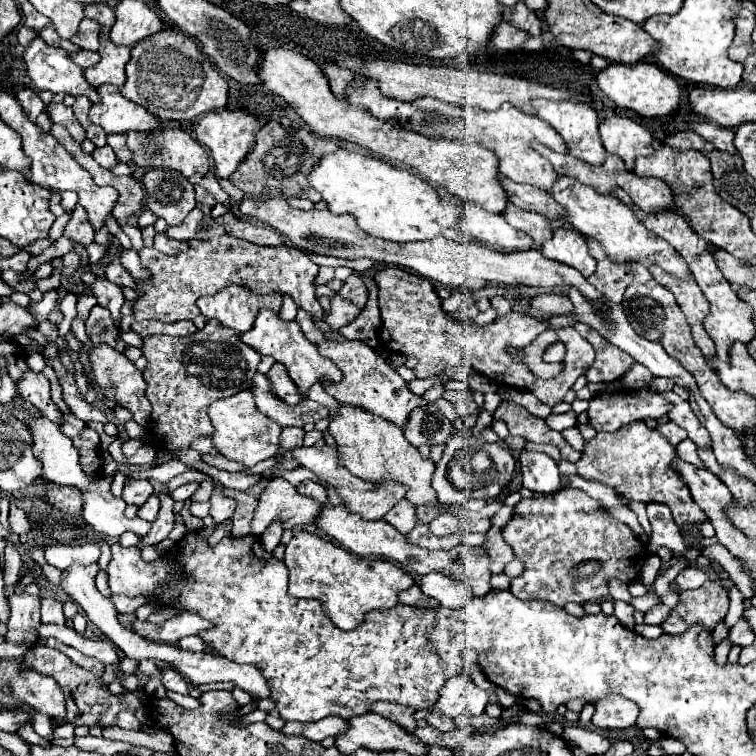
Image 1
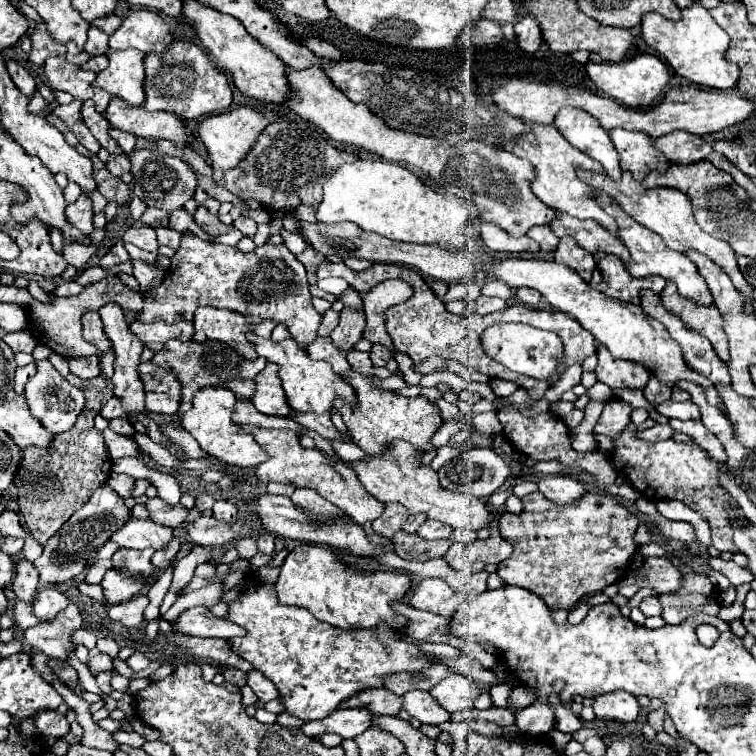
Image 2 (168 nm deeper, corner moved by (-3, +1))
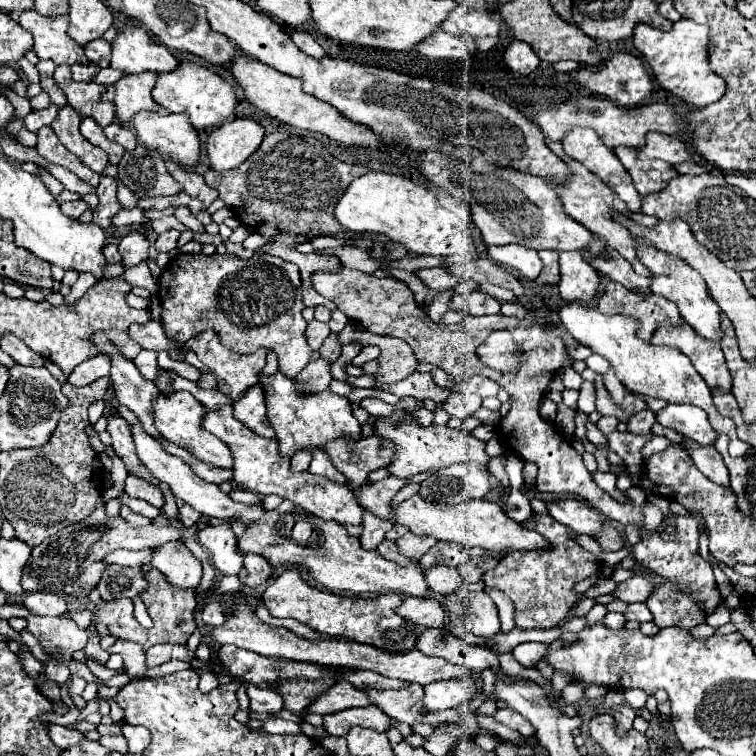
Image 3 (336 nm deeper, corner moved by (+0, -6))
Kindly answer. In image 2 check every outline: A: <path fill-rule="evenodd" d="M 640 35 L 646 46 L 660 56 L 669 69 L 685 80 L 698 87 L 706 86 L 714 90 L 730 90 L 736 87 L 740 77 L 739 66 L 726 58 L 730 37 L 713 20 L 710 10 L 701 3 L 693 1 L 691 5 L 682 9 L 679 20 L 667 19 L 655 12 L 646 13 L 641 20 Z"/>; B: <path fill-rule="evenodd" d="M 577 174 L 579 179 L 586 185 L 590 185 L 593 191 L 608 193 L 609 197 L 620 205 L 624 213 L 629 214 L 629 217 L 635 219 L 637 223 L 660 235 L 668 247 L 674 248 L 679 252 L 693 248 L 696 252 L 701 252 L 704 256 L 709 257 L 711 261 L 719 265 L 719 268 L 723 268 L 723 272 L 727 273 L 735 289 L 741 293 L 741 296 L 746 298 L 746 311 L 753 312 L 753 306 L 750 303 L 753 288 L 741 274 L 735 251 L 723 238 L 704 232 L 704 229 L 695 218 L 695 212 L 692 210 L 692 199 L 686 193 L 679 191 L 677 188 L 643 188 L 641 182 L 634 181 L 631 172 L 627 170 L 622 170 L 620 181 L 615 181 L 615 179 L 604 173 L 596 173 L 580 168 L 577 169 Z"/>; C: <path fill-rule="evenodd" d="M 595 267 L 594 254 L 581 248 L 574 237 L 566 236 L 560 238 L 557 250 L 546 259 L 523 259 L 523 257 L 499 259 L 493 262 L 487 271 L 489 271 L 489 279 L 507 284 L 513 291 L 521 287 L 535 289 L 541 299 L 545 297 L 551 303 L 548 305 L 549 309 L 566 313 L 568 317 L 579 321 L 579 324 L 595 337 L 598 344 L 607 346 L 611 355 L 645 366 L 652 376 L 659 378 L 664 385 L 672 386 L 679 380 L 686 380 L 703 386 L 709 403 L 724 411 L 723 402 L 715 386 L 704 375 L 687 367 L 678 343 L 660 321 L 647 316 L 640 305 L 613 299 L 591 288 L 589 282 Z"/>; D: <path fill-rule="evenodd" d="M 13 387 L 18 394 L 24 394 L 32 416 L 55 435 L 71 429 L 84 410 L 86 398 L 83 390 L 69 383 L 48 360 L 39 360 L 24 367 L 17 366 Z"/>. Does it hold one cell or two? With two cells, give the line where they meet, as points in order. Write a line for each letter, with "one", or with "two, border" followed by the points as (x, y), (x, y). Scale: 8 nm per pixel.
A: one
B: one
C: two, border (550, 256), (566, 264), (588, 282)
D: two, border (36, 362), (36, 372), (24, 385), (24, 393)

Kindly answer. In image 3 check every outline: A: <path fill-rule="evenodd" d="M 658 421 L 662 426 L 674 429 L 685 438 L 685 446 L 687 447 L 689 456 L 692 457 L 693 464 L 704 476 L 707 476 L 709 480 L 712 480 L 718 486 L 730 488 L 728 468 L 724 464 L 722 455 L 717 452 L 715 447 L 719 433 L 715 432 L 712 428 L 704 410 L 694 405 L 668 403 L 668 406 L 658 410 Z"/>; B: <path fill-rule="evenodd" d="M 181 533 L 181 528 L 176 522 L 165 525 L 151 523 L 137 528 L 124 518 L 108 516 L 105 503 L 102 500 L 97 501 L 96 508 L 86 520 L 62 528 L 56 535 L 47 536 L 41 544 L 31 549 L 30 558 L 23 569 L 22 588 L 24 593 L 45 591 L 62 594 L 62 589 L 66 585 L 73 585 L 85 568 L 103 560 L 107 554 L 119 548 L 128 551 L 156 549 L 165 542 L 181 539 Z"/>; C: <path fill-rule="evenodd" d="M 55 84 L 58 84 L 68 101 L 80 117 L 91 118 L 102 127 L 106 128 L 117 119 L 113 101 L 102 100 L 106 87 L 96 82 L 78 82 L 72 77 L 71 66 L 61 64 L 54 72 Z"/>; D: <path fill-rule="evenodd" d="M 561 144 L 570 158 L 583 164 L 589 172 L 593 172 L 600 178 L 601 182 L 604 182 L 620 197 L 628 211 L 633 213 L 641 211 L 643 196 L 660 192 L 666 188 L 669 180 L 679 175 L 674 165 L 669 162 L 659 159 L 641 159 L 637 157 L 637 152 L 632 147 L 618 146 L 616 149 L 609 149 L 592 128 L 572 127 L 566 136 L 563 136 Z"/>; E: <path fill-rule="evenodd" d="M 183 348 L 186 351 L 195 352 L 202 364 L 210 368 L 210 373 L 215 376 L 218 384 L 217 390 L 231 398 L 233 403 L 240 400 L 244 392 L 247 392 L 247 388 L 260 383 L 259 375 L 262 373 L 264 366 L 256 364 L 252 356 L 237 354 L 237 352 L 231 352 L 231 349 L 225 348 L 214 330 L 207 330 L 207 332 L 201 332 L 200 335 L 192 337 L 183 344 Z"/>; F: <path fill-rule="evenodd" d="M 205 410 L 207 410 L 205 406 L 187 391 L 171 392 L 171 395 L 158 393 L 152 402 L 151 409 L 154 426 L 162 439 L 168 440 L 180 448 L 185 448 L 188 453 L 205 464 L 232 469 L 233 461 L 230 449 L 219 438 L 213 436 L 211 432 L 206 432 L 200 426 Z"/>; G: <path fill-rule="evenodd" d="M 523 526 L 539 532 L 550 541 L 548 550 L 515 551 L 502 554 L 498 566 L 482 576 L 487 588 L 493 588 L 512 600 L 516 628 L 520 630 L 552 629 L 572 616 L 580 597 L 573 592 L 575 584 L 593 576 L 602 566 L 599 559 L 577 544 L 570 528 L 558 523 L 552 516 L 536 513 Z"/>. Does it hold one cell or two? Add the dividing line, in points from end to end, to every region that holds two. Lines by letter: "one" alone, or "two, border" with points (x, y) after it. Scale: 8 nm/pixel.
A: two, border (685, 438), (688, 437), (701, 444), (714, 445)
B: one
C: one
D: two, border (614, 149), (615, 156), (631, 178), (635, 190), (641, 197)
E: one
F: one
G: one

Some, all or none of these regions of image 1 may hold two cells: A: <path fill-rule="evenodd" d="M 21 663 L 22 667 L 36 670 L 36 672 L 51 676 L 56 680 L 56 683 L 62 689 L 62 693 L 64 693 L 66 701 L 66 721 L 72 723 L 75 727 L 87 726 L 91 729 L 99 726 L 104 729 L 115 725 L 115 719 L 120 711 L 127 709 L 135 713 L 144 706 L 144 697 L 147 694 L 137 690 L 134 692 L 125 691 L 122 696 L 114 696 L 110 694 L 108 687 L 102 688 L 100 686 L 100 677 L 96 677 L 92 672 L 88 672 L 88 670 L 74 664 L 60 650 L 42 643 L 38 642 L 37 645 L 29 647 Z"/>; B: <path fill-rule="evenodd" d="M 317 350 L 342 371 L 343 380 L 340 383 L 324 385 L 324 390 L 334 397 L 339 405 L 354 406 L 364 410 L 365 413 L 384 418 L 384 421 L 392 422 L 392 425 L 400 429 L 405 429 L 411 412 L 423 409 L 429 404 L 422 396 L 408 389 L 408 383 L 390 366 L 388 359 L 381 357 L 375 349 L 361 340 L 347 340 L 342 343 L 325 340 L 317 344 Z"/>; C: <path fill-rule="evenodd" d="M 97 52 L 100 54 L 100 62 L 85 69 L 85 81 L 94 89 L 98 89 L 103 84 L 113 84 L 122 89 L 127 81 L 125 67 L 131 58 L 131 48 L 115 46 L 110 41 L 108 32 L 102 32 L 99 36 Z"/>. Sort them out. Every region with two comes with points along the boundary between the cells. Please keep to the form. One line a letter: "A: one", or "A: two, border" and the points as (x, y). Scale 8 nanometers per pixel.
A: one
B: one
C: one

